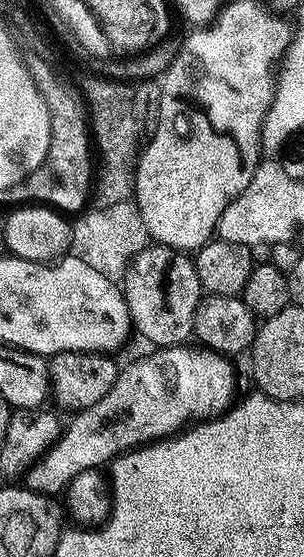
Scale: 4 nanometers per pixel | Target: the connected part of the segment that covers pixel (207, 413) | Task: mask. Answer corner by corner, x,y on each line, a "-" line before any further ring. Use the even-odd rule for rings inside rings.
180,345
178,347
161,347
151,349
148,355
132,361
128,367
120,370
115,379
113,389
97,401
89,409
78,412
71,424
62,428
61,434
51,446
47,454
26,472
26,486
39,495
54,497
62,496
71,482
83,471
94,471
110,464
120,455
145,447
148,443
158,443
160,440
182,432
188,425
198,424
200,421
211,421
231,410
236,402
235,395
235,367
230,358
209,351
202,345

